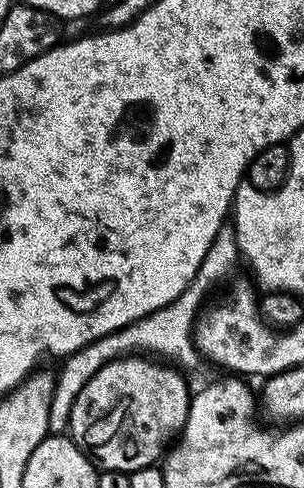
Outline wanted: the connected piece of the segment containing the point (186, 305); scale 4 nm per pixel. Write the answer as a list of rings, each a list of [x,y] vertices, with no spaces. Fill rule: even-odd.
[[[225,223],[221,227],[221,231],[217,231],[197,275],[191,280],[189,287],[185,287],[185,291],[181,291],[181,295],[177,295],[177,299],[173,299],[165,307],[137,319],[132,325],[121,327],[109,335],[101,335],[101,339],[81,347],[81,351],[68,355],[60,364],[63,366],[57,369],[53,403],[49,407],[48,434],[63,435],[68,432],[71,408],[81,387],[85,387],[85,383],[89,383],[89,379],[93,379],[93,375],[97,375],[97,371],[101,371],[101,367],[105,367],[110,361],[115,361],[124,355],[135,354],[150,355],[152,358],[162,359],[164,362],[174,363],[179,367],[191,365],[197,361],[193,336],[195,319],[199,315],[199,310],[208,300],[207,292],[217,288],[230,275],[231,268],[237,263],[240,264],[240,261],[239,248],[235,242],[235,226]]]

